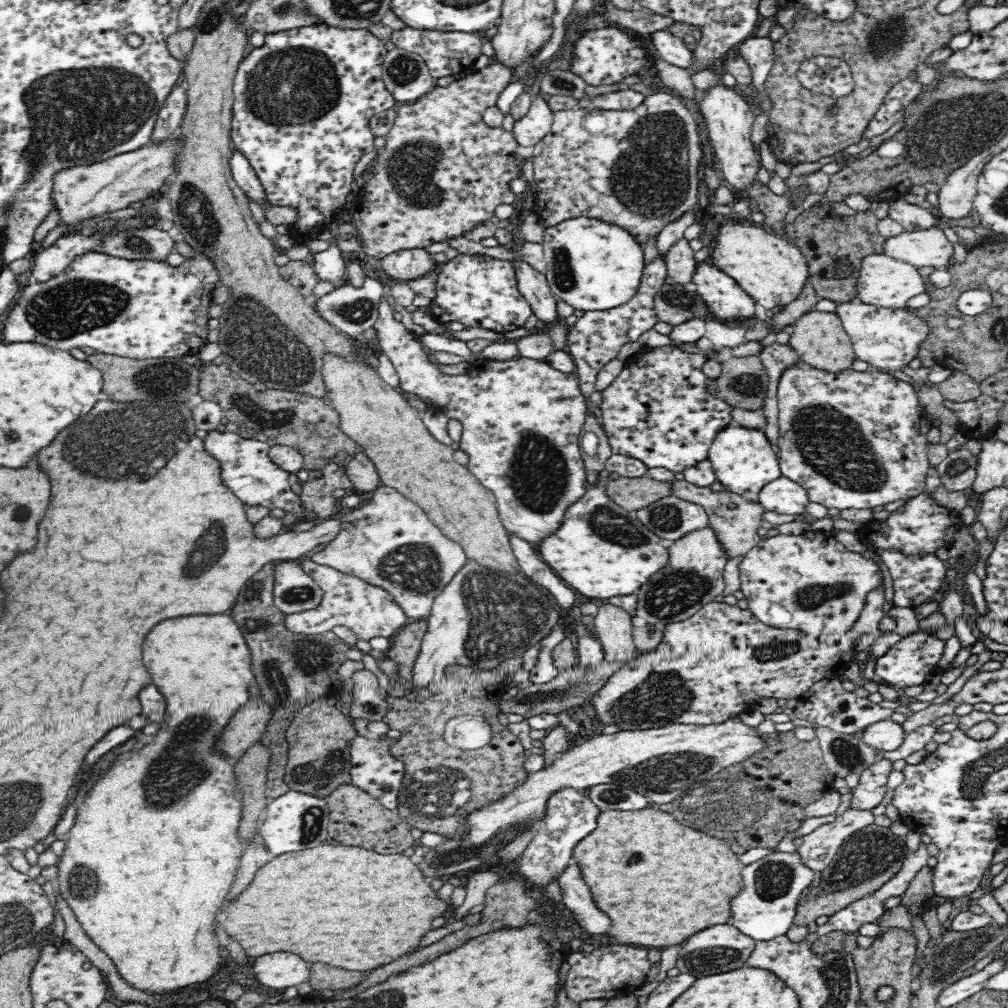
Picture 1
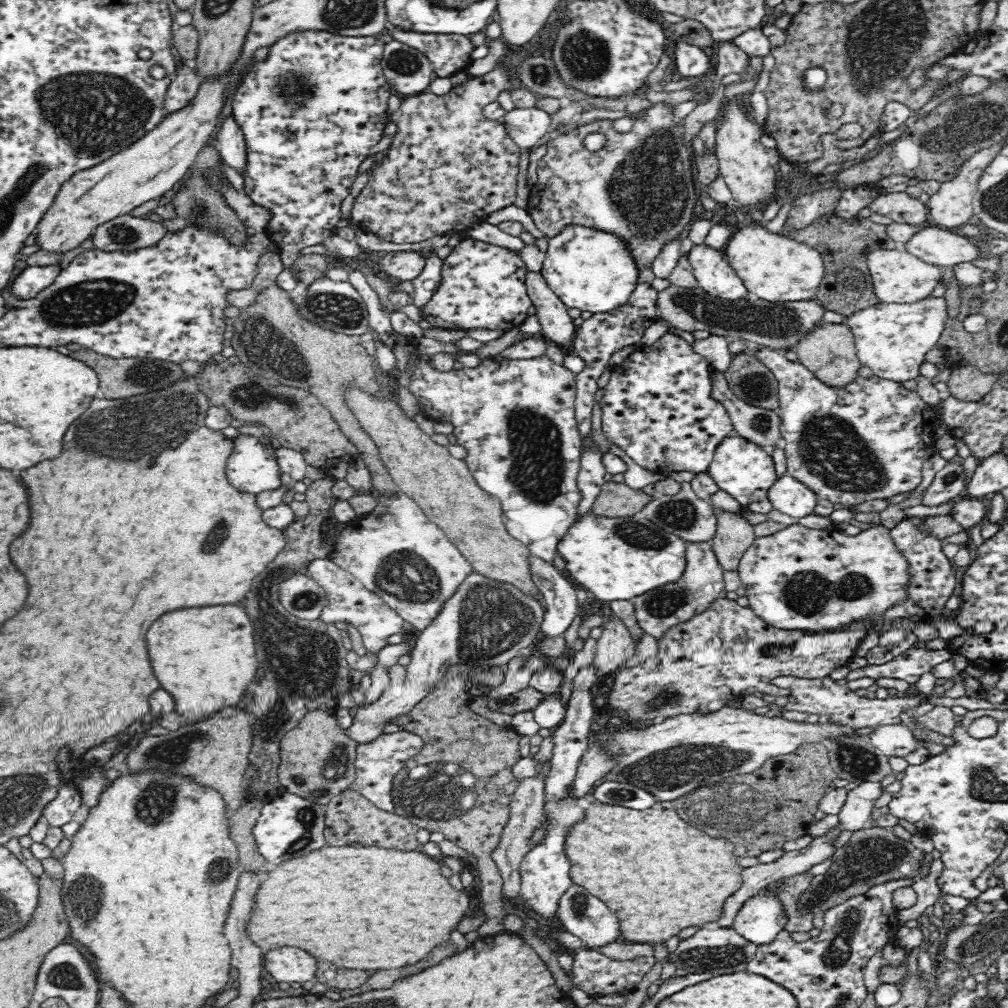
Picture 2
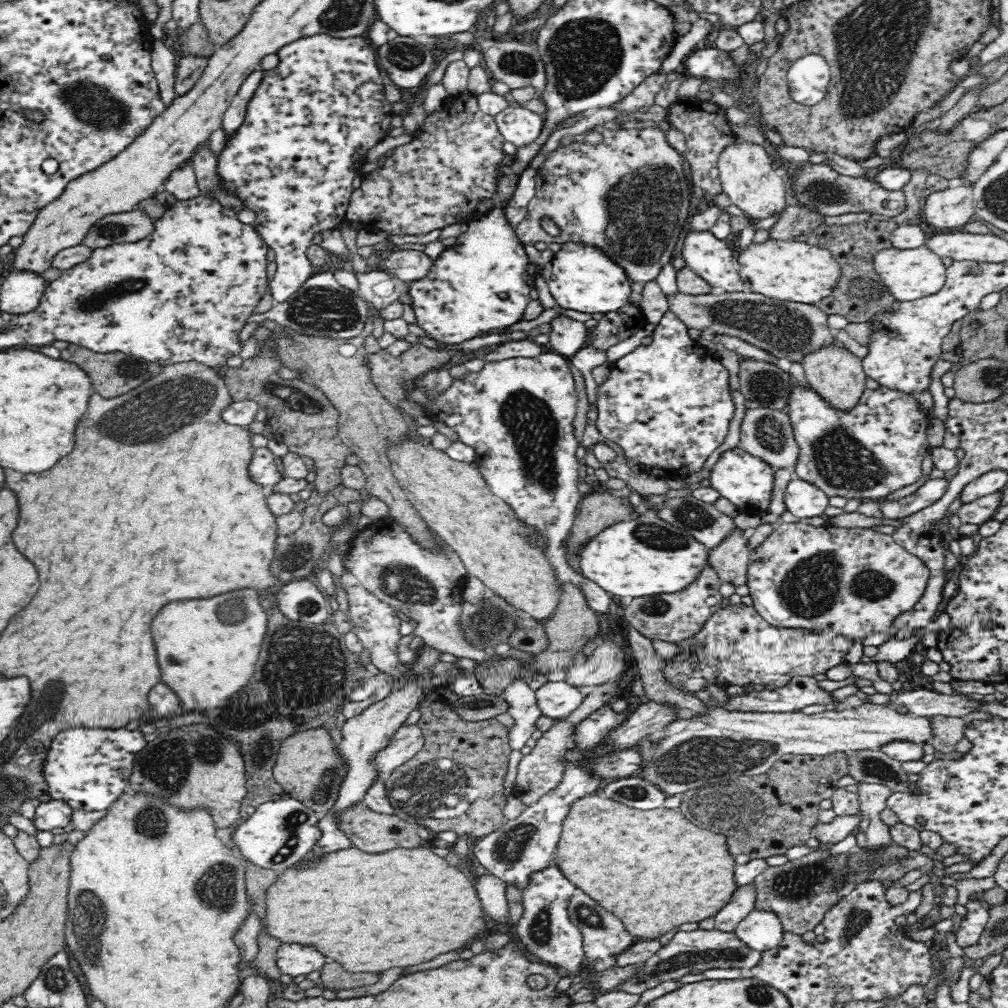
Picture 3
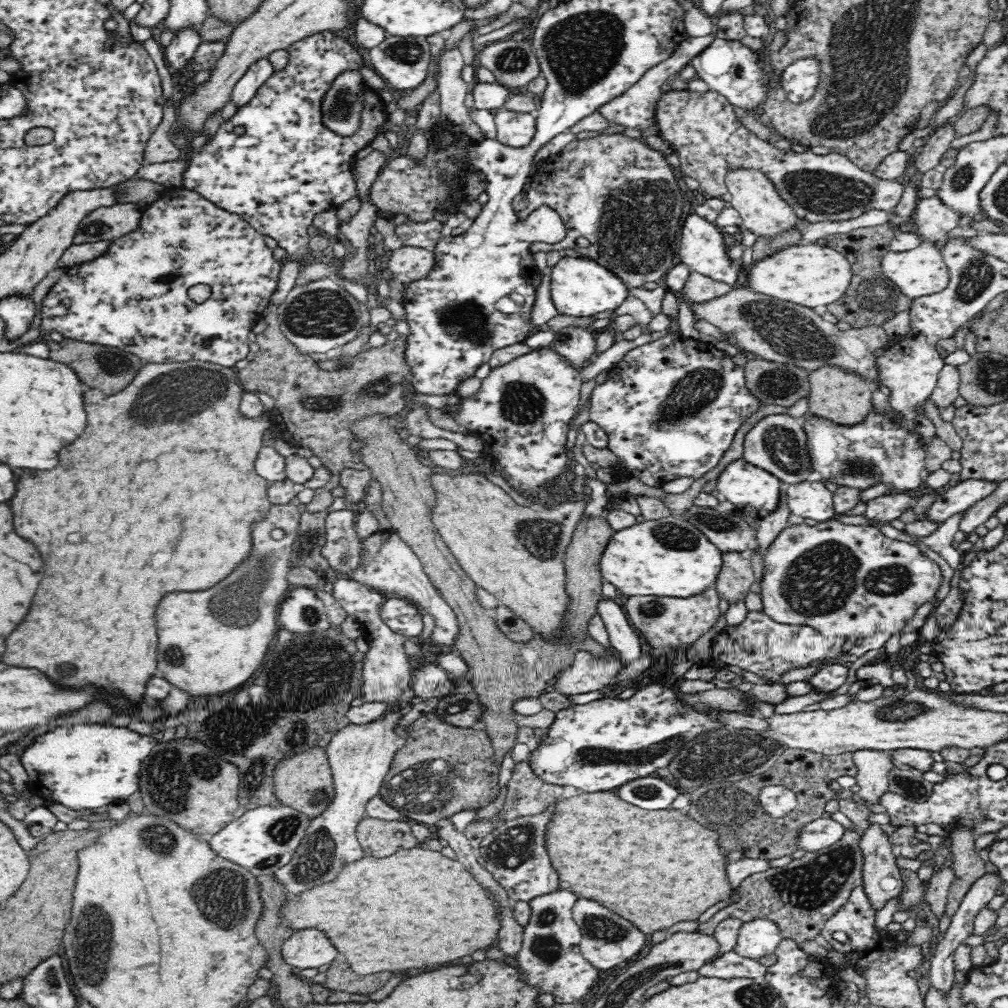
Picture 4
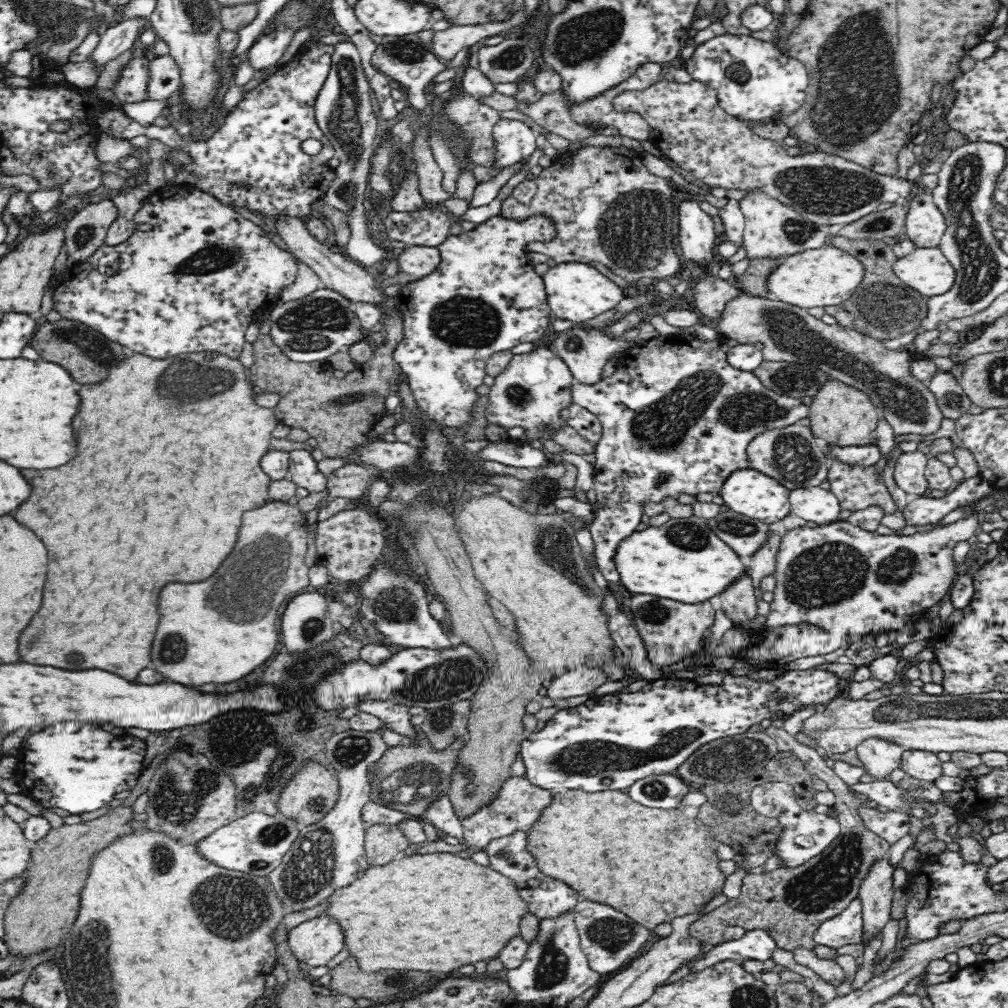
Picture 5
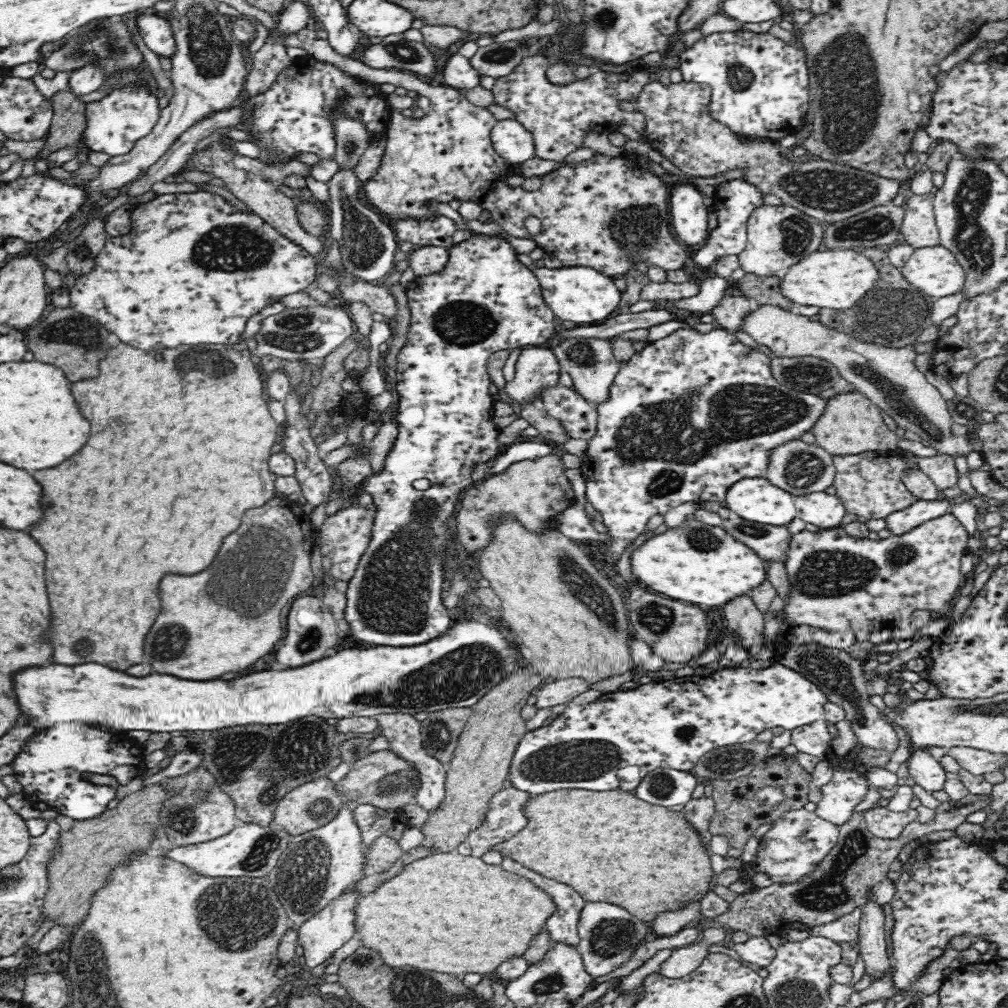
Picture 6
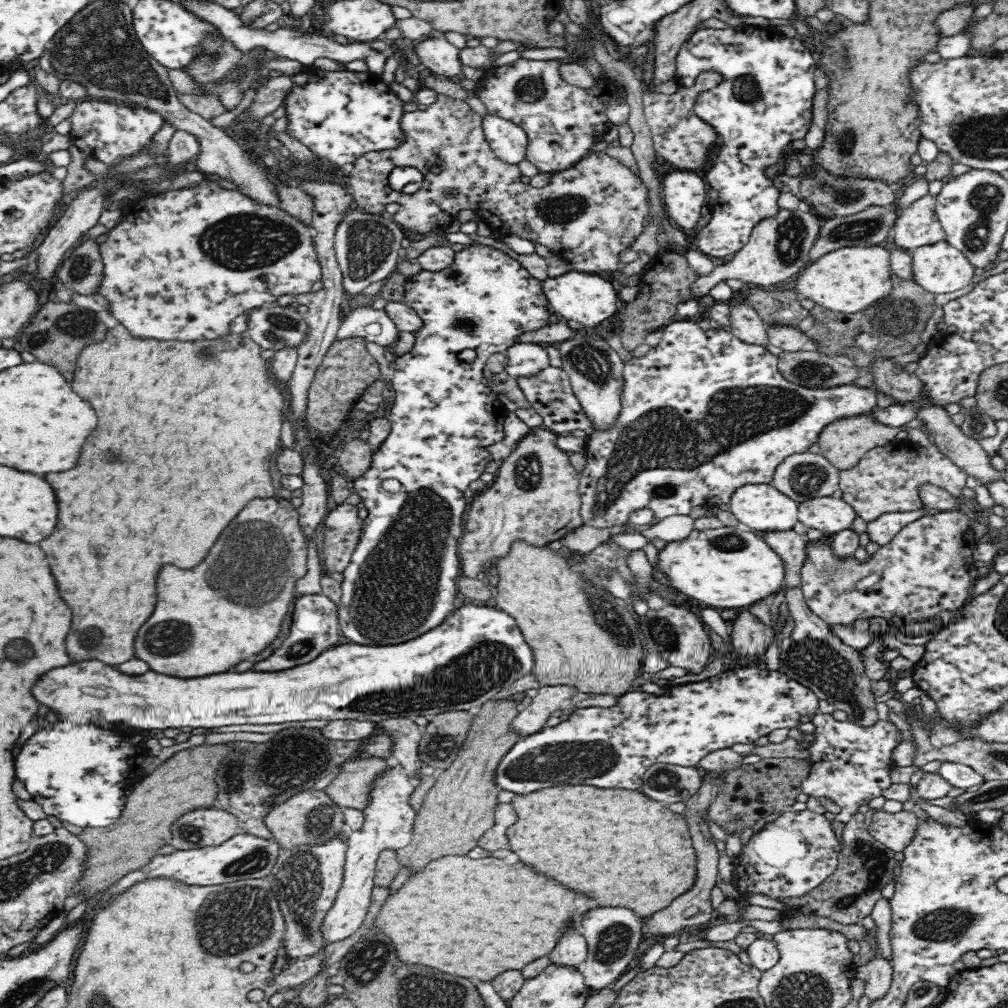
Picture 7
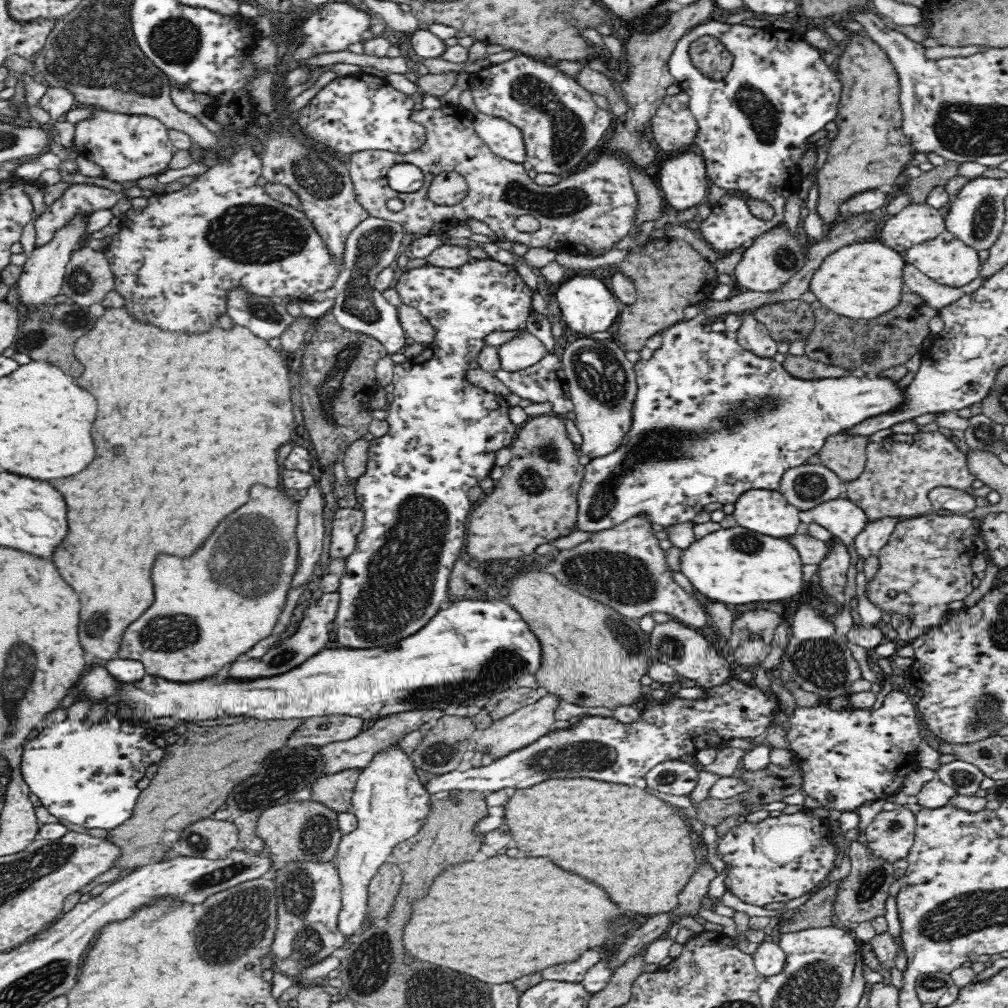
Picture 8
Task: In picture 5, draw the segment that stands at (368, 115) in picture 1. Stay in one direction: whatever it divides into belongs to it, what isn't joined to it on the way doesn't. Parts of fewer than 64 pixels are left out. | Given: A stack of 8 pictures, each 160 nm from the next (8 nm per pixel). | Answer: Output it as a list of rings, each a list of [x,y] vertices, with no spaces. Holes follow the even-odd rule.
[[[304,44],[293,60],[256,86],[254,90],[247,92],[225,118],[220,129],[205,141],[192,140],[190,135],[180,135],[172,126],[142,127],[116,105],[113,109],[101,113],[97,123],[101,132],[116,138],[129,140],[143,134],[160,141],[170,149],[188,152],[191,162],[183,166],[183,169],[196,176],[197,182],[192,187],[218,199],[226,207],[246,208],[261,218],[272,218],[275,224],[284,217],[294,217],[306,222],[310,216],[314,215],[312,203],[328,196],[328,190],[332,182],[336,180],[335,169],[328,165],[328,162],[335,157],[334,147],[315,120],[315,100],[332,69],[334,52],[336,52],[336,46],[330,44]],[[308,138],[320,140],[322,148],[318,154],[308,155],[302,151],[302,142]]]

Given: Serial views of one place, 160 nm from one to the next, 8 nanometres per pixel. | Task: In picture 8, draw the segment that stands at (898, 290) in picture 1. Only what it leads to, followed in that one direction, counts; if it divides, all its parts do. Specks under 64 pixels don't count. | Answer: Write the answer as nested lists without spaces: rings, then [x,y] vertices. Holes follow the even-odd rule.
[[[947,230],[941,232],[936,238],[911,246],[908,250],[905,250],[903,255],[905,262],[914,265],[920,272],[939,285],[960,288],[980,275],[978,270],[980,270],[981,264],[978,251],[954,238],[954,235]]]

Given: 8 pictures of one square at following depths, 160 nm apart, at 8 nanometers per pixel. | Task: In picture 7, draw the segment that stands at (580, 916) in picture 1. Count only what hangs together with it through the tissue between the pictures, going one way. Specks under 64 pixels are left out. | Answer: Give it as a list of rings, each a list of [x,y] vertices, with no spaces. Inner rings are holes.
[[[594,908],[582,916],[584,926],[584,938],[586,941],[586,958],[576,968],[583,974],[586,986],[597,992],[600,989],[611,987],[616,980],[625,972],[630,961],[635,958],[638,952],[638,945],[642,942],[642,917],[628,908]]]

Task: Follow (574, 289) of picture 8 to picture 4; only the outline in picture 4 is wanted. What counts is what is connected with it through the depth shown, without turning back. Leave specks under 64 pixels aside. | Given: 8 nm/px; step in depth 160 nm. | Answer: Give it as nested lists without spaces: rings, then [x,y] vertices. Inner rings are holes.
[[[563,256],[551,267],[551,297],[559,313],[568,316],[594,316],[598,312],[616,310],[630,295],[630,288],[616,274],[589,256]]]

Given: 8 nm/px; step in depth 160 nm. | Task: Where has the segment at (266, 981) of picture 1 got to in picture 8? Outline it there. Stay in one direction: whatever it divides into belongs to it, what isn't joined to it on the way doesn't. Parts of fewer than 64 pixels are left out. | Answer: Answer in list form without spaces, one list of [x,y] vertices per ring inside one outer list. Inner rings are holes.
[[[396,745],[387,751],[378,753],[372,762],[360,773],[353,790],[352,812],[356,815],[358,826],[351,833],[346,833],[338,845],[339,850],[334,862],[341,878],[341,906],[337,915],[336,927],[338,932],[351,938],[354,932],[362,926],[369,910],[368,889],[369,882],[374,878],[380,866],[391,860],[392,849],[401,842],[408,840],[424,826],[424,819],[428,816],[430,793],[418,781],[413,761]]]

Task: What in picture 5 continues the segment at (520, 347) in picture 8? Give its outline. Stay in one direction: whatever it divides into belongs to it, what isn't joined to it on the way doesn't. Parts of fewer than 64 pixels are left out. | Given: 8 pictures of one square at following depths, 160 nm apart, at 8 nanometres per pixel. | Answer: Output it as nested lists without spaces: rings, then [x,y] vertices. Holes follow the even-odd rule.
[[[547,348],[515,354],[504,372],[494,377],[487,394],[488,402],[484,417],[487,424],[495,424],[507,432],[511,428],[524,428],[526,440],[508,440],[514,445],[530,445],[546,453],[544,441],[552,440],[553,434],[563,426],[561,412],[573,403],[571,386],[575,378],[569,366],[554,351]]]

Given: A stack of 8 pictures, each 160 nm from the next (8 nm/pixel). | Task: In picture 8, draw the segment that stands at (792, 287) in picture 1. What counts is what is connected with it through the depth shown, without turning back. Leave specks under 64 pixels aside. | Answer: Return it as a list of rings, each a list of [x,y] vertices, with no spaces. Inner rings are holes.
[[[880,240],[843,246],[829,254],[810,278],[809,290],[832,312],[848,318],[876,318],[898,306],[905,290],[902,280],[903,254]]]

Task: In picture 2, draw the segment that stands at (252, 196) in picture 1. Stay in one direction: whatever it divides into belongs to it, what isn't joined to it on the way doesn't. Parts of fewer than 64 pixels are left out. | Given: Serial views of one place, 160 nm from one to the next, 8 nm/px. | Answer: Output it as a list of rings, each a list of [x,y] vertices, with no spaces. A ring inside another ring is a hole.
[[[231,114],[222,117],[222,125],[214,133],[214,145],[221,160],[244,178],[247,165],[247,146],[241,128]]]

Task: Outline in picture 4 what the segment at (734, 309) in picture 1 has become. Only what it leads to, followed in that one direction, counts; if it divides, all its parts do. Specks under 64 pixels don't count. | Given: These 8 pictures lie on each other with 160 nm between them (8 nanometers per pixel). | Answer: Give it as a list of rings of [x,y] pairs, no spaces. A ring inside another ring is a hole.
[[[693,213],[683,222],[680,237],[679,248],[676,250],[679,253],[681,262],[684,262],[690,271],[696,271],[708,278],[712,278],[714,281],[724,282],[731,287],[738,280],[738,271],[732,265],[733,260],[726,252],[722,232],[718,230],[715,223],[710,223]]]

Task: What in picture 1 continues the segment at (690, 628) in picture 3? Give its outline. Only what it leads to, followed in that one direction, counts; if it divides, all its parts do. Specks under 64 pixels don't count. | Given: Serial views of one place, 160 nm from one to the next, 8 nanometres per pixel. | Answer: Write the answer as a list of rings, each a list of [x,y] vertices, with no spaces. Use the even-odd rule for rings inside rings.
[[[708,526],[688,532],[676,541],[668,543],[669,562],[658,570],[635,592],[638,596],[636,616],[642,616],[647,624],[664,627],[676,620],[694,616],[702,606],[721,599],[726,583],[724,568],[730,557],[718,541],[714,528]]]

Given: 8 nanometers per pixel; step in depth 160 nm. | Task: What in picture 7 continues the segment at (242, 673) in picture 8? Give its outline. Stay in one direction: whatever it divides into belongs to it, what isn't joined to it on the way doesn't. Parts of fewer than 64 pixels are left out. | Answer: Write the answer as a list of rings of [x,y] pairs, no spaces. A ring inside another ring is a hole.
[[[314,594],[313,596],[298,596],[294,602],[294,612],[288,638],[282,642],[282,646],[266,658],[266,662],[258,662],[254,668],[262,672],[278,672],[286,668],[304,665],[314,661],[318,654],[338,645],[340,642],[341,624],[338,618],[337,605],[326,596]]]

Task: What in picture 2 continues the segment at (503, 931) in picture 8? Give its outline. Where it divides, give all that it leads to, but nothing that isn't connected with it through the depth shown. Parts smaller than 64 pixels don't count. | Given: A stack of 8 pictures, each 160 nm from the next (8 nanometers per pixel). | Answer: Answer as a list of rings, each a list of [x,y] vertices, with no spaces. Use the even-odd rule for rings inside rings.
[[[324,846],[322,850],[314,850],[302,858],[288,860],[280,866],[276,866],[272,872],[268,872],[266,880],[262,882],[256,900],[254,910],[250,916],[250,922],[246,924],[250,940],[262,948],[262,952],[282,948],[282,946],[296,946],[306,950],[314,958],[326,958],[328,962],[334,962],[340,968],[354,968],[354,970],[388,970],[388,968],[402,968],[408,964],[416,964],[418,960],[426,958],[434,946],[440,942],[446,942],[450,938],[450,930],[456,928],[456,924],[466,916],[470,898],[462,890],[450,888],[450,882],[440,874],[442,862],[440,859],[426,855],[421,848],[414,851],[386,850],[375,846]]]

